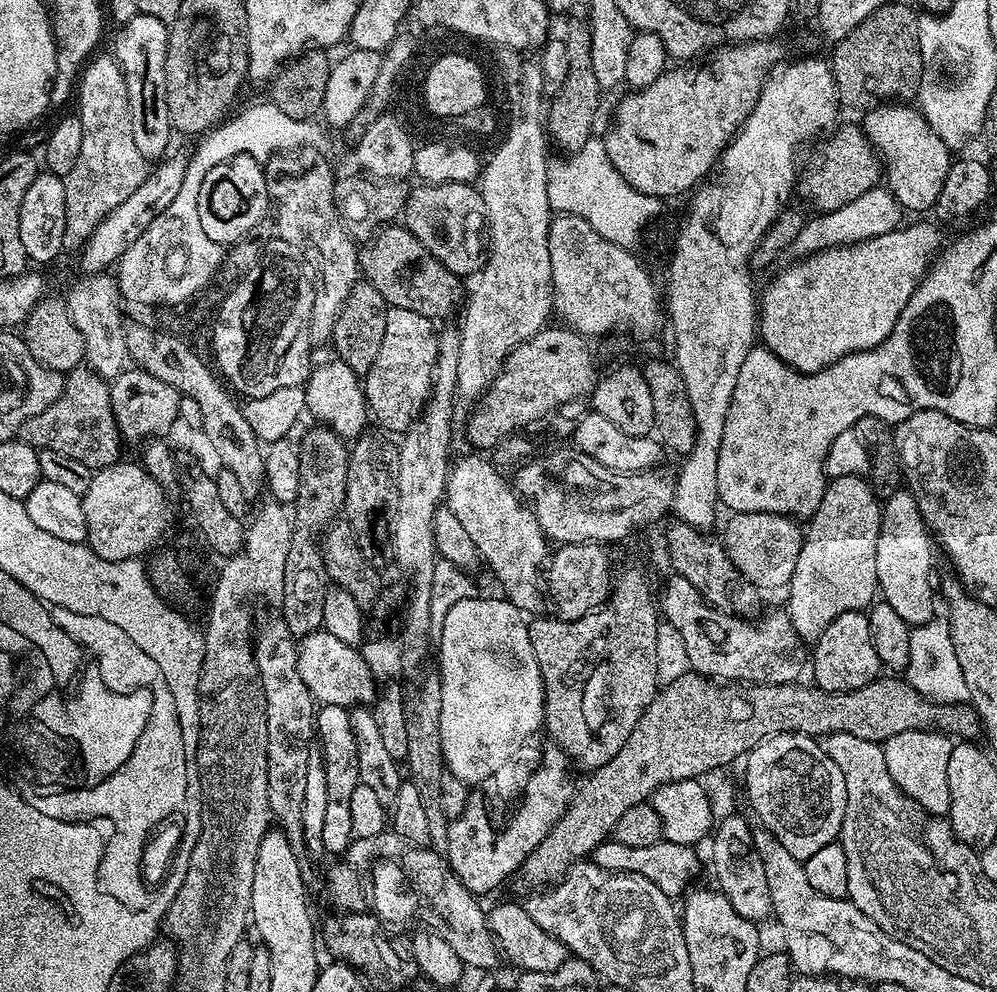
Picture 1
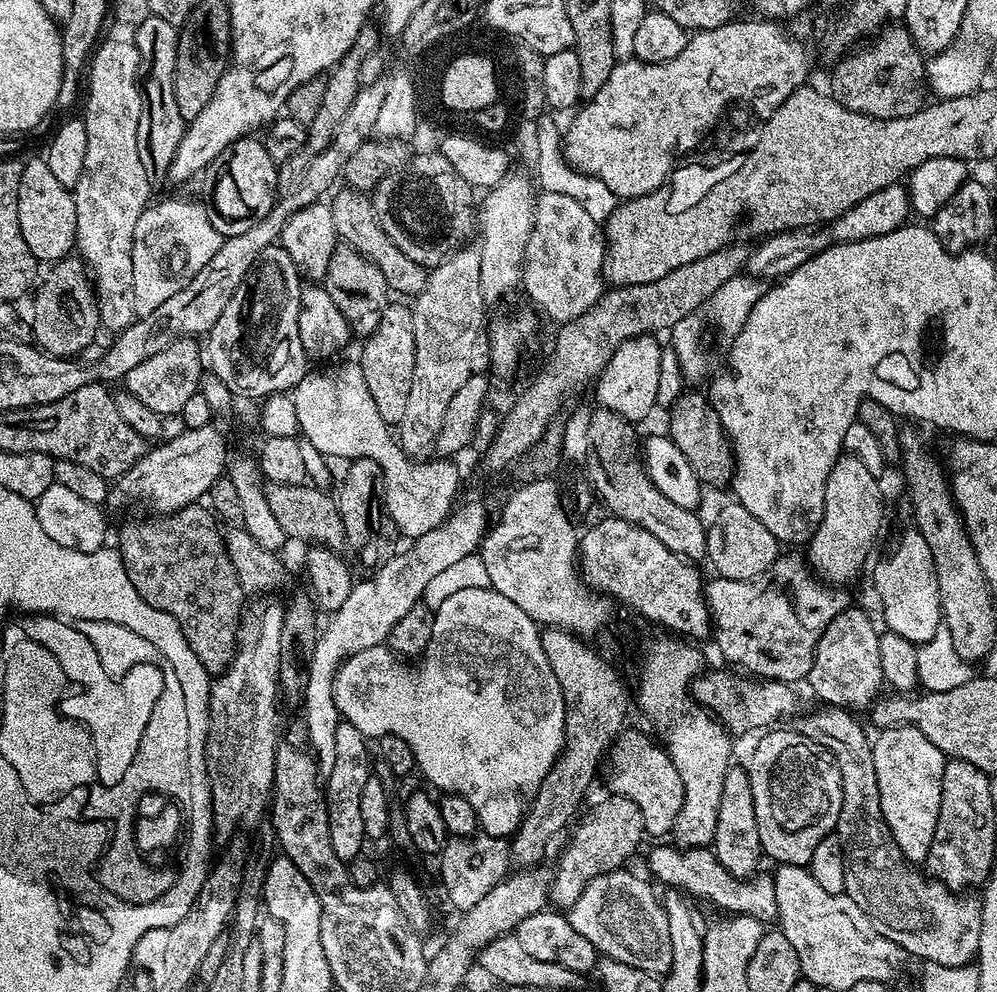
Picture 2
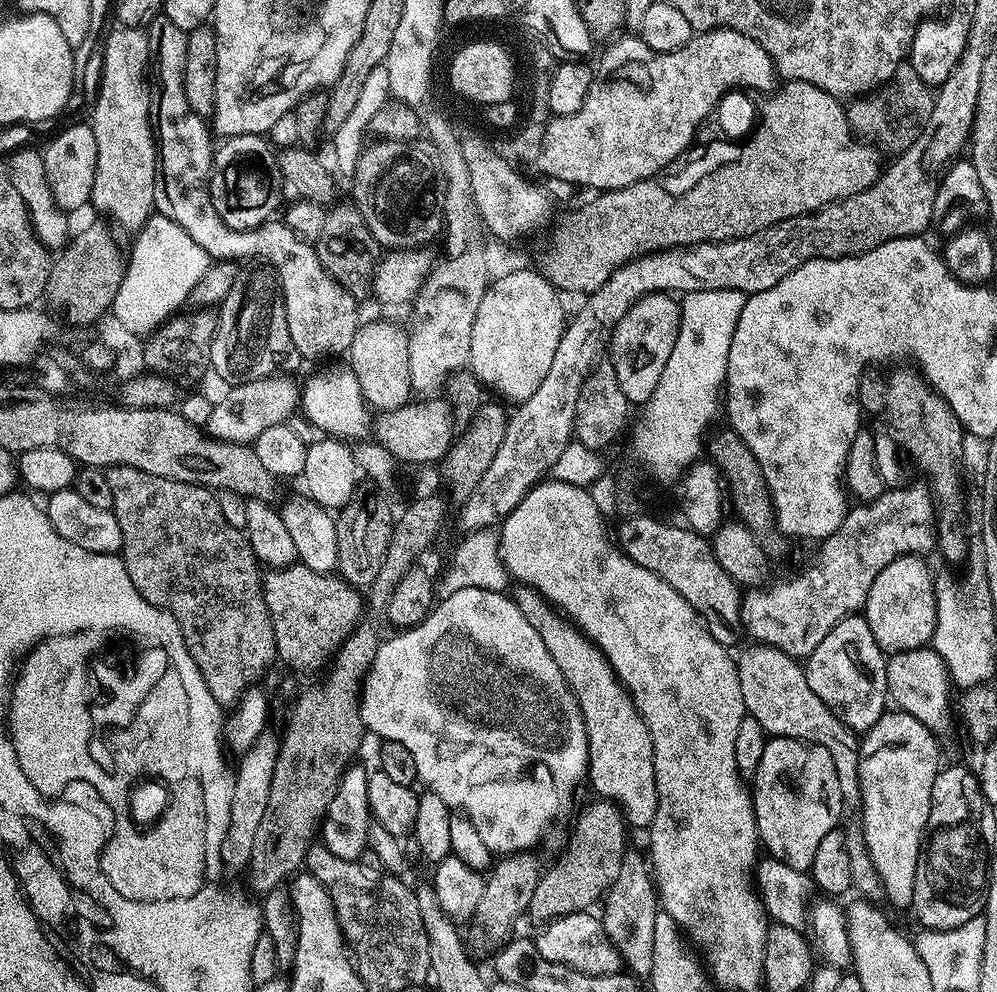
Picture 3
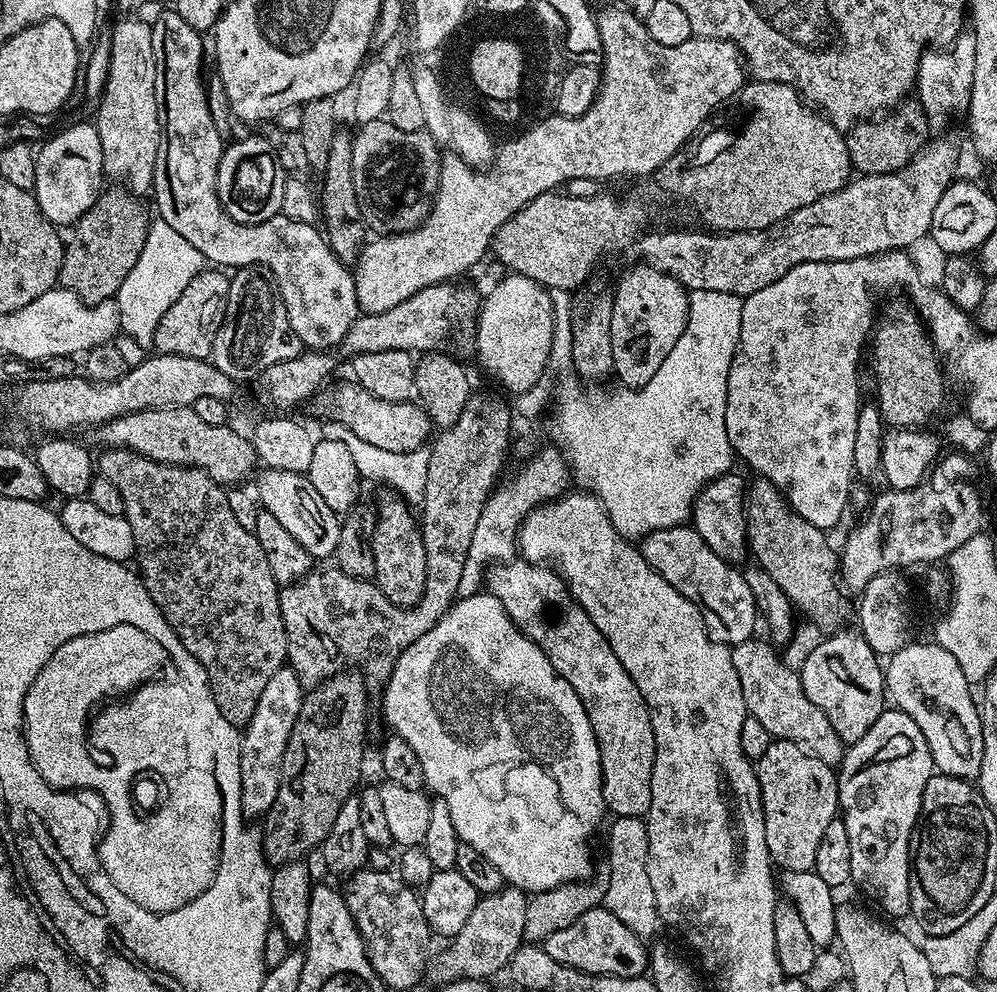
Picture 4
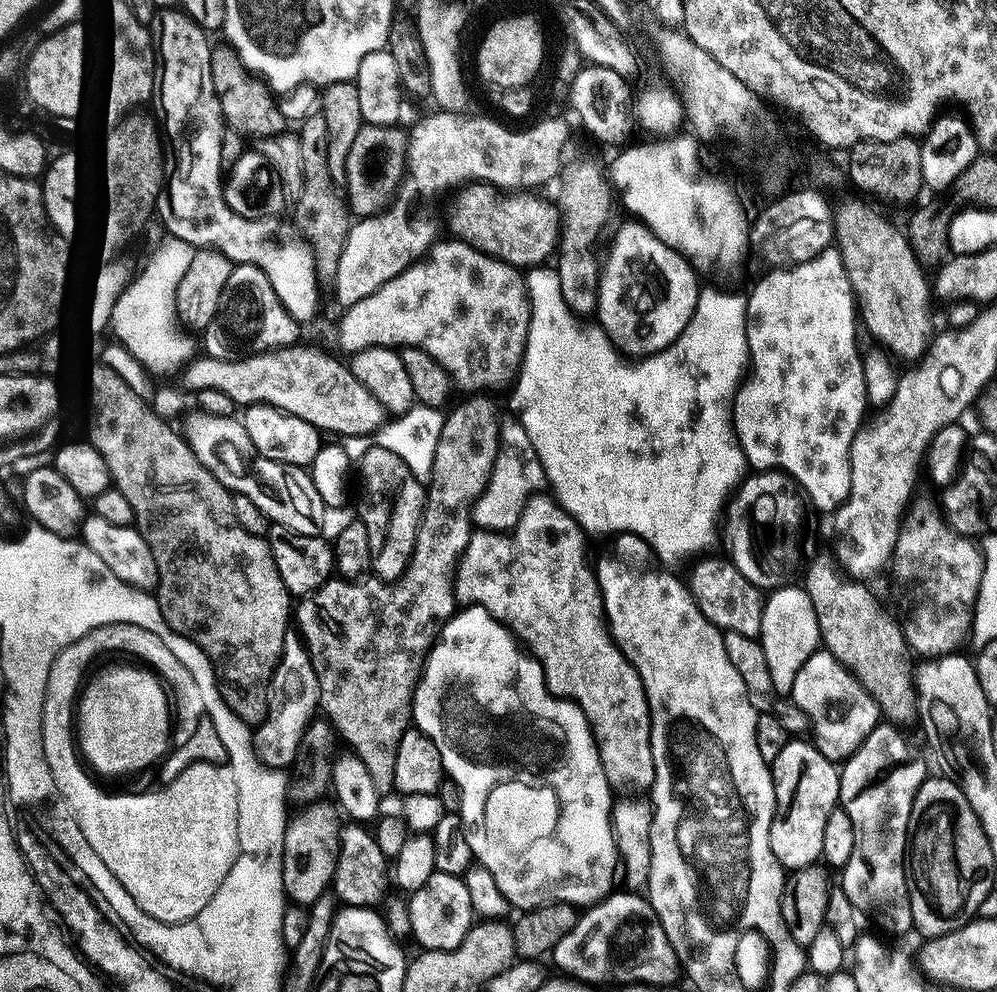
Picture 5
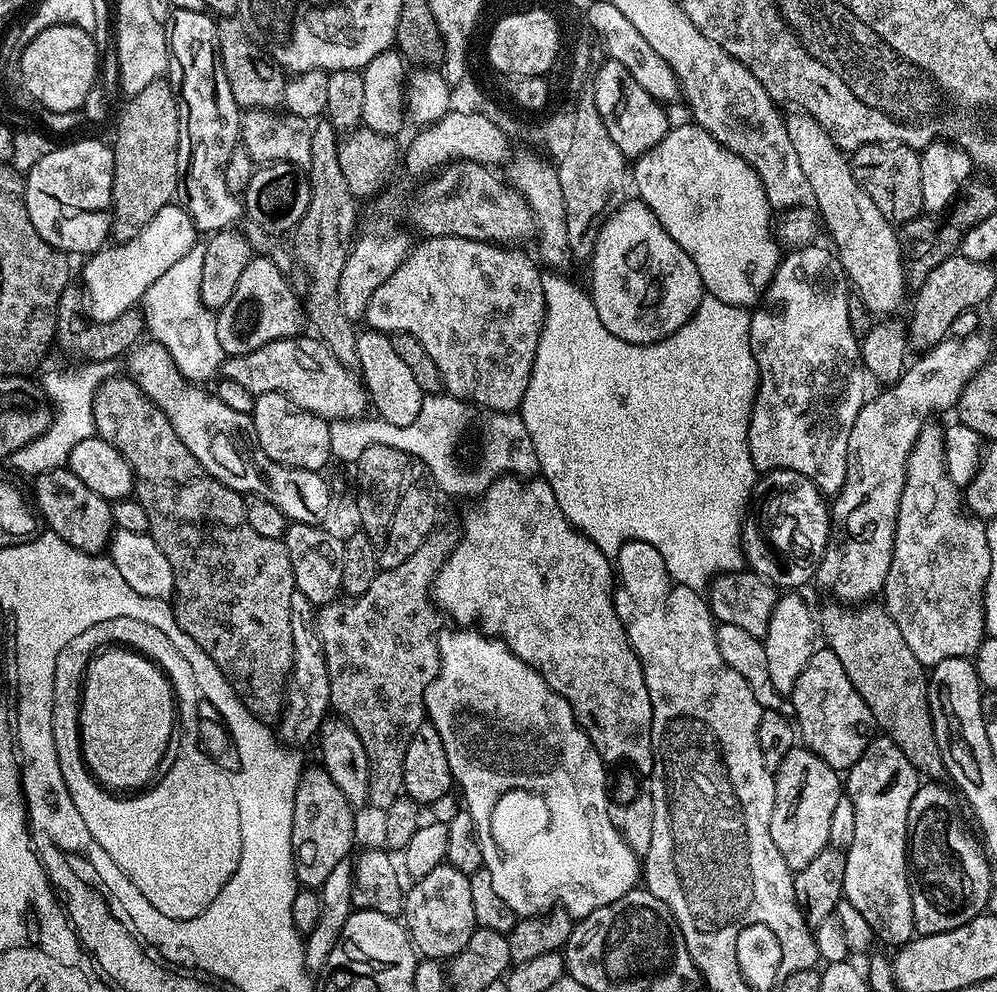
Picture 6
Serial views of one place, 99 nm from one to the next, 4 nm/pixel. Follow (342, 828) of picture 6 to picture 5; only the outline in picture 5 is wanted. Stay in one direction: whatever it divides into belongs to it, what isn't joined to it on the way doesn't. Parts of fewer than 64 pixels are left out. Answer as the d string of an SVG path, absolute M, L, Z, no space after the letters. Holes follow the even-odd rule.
M335 803L309 805L300 816L289 819L284 829L282 882L285 897L293 905L310 906L332 888L340 849L342 816Z

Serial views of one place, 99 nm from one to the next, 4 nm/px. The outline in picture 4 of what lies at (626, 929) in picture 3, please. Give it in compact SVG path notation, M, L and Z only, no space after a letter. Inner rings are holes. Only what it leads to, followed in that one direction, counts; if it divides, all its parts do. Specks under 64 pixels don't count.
M617 816L608 832L607 892L603 905L611 910L624 925L630 926L636 936L649 939L660 926L659 912L654 902L654 886L648 870L649 832L647 821L639 816Z

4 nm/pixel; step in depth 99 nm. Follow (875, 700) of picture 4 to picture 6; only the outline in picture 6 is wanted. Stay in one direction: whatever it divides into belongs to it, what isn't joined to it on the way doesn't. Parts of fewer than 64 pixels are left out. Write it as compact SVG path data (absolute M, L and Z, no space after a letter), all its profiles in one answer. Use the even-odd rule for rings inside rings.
M826 646L813 652L790 699L794 723L803 747L837 770L850 769L860 761L873 739L874 721L870 706L862 702L862 694L858 694L850 678L846 678L846 670L842 670L838 654L834 654Z

